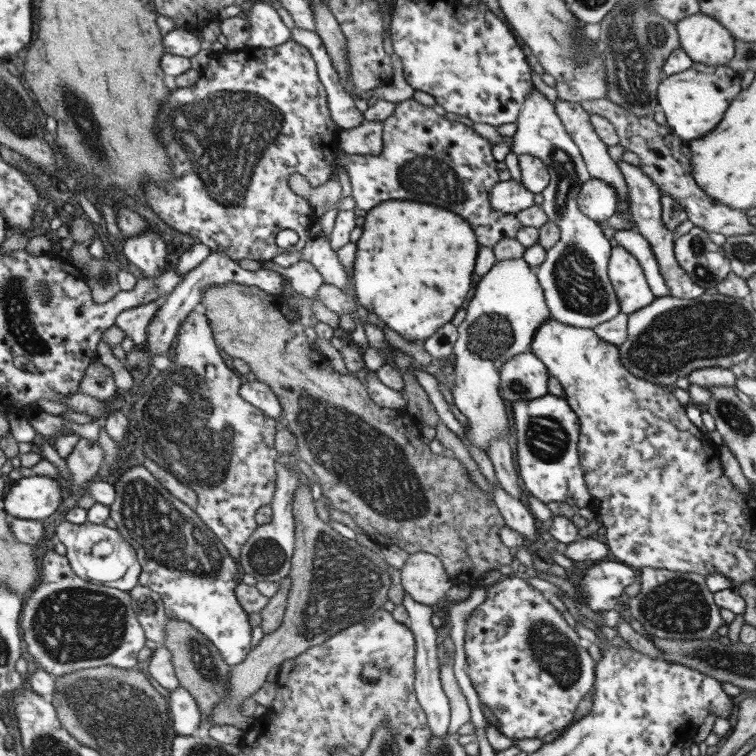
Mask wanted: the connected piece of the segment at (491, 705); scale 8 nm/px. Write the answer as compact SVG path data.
M522 575L519 576L506 576L502 581L486 588L485 600L476 606L471 612L465 625L465 634L463 637L463 652L465 654L465 662L467 662L467 676L471 682L473 691L477 694L478 702L485 704L491 714L497 719L495 728L510 741L519 740L521 738L543 738L545 734L553 732L553 730L561 730L566 727L573 716L575 716L575 708L579 704L579 700L583 695L587 694L593 686L594 680L594 662L591 656L587 653L586 645L582 644L580 639L575 633L574 629L569 627L557 609L551 605L543 596L541 591L533 588L524 581Z

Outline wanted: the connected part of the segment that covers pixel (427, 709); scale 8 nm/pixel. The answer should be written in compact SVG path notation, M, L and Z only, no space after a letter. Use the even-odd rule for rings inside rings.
M407 593L403 595L401 604L408 614L407 620L409 620L409 624L407 627L414 638L414 694L416 701L420 704L426 716L426 723L431 735L442 737L448 730L450 708L448 699L442 692L438 677L437 632L435 632L431 621L429 621L433 613L428 611L423 605L415 602Z

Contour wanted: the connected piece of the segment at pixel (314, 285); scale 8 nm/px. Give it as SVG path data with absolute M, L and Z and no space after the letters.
M266 260L264 264L269 271L286 277L292 290L302 294L304 298L314 298L319 286L323 283L319 272L305 260L299 260L286 268L277 265L272 260Z

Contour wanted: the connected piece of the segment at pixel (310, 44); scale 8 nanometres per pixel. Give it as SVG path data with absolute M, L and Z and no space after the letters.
M293 26L289 32L290 38L299 45L307 48L311 55L319 83L325 91L325 100L329 111L329 118L339 129L351 129L357 127L363 120L363 115L354 105L354 101L339 83L339 77L331 60L322 46L319 36L310 30L303 30Z

